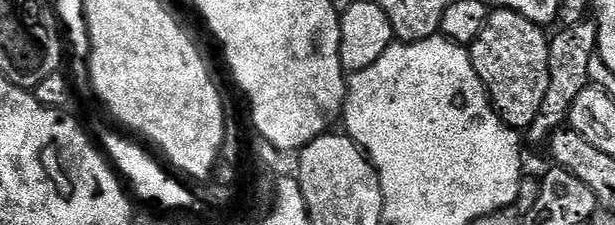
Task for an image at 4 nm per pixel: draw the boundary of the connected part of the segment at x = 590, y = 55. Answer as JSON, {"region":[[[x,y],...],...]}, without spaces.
{"region":[[[584,21],[574,27],[564,30],[564,35],[559,35],[550,40],[551,52],[549,53],[549,89],[545,93],[545,101],[541,101],[541,109],[539,116],[531,122],[531,126],[526,128],[525,139],[531,143],[546,144],[550,140],[553,132],[560,130],[571,118],[571,106],[573,101],[577,101],[577,97],[581,97],[581,93],[586,87],[592,86],[591,79],[591,62],[596,62],[597,48],[599,45],[599,24],[594,21]]]}

